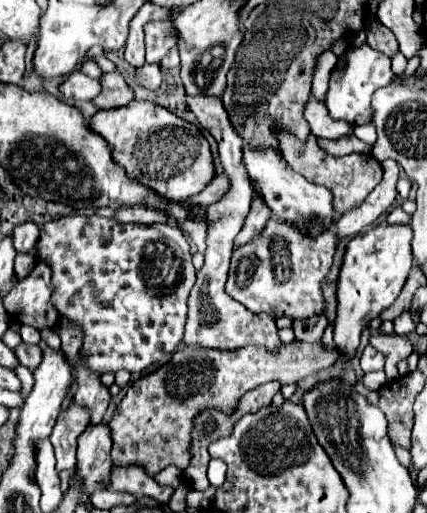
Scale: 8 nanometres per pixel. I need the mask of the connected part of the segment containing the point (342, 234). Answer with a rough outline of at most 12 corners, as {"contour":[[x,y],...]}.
{"contour":[[385,160],[383,180],[337,222],[339,242],[369,228],[395,200],[399,164]]}

